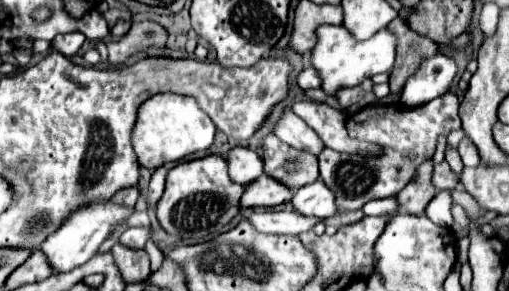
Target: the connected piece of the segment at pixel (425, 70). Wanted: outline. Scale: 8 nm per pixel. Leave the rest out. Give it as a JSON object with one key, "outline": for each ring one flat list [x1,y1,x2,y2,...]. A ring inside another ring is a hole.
{"outline":[[438,50,436,56,426,58,418,70,408,78,400,102,408,108,422,106,438,96,444,96,458,74,458,62,454,56]]}

